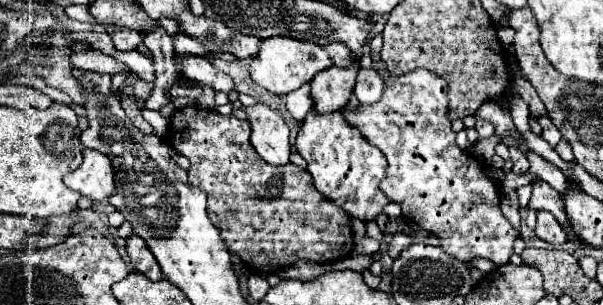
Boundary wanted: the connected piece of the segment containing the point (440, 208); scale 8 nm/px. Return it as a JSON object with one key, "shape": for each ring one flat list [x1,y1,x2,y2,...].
{"shape":[[422,68,412,70,410,74,398,76,398,78,396,78,396,76,390,76,390,78,386,80,386,90,384,90,382,98,380,98,376,104,358,106,356,112,348,112,348,114,344,114,344,118,348,118,350,124,354,124,358,130,362,130,362,134,364,134,366,138,370,138,370,144,374,144,376,148,380,148,382,154,386,156,388,168,386,168,384,180,380,182,380,190,382,190,392,202,400,204,402,214,404,214,406,218,410,218,412,222,416,222,416,224,422,226,424,230,436,234,436,236,440,238,442,250,444,250,446,254,458,258,460,262,470,262,470,260,474,260,474,258,488,258,488,260,492,260,492,262,498,264,498,266,502,266,502,264,506,264,506,262,510,260,510,256,512,256,512,252,514,252,514,250,512,250,512,244,514,244,514,238,516,238,516,230,512,228,512,224,506,220,506,216,504,216,502,210,500,210,500,194,502,194,502,192,500,192,500,186,488,176,488,168,486,168,484,162,480,164,478,158,468,156,462,148,458,148,458,144,456,144,456,132,452,130,452,124,450,124,450,118,448,118,448,82,446,82,442,76,438,76,438,74,430,72,430,70,422,70]]}

